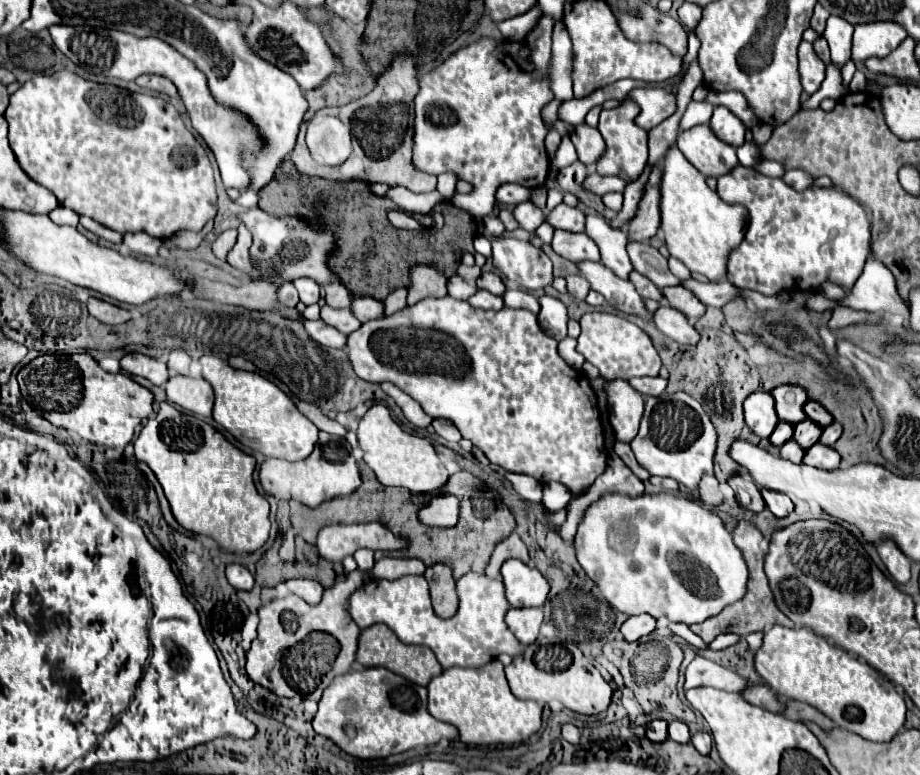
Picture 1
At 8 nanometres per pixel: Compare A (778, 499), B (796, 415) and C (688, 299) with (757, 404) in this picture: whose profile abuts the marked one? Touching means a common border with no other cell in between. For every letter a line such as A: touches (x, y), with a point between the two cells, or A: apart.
A: apart
B: touches (773, 406)
C: apart

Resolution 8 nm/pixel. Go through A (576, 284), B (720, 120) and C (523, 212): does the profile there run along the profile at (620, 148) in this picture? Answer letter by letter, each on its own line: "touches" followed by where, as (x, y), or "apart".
A: apart
B: apart
C: apart

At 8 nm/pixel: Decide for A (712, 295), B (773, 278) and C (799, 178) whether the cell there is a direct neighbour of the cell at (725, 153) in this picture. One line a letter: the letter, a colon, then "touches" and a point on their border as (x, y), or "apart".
A: apart
B: touches (729, 171)
C: apart

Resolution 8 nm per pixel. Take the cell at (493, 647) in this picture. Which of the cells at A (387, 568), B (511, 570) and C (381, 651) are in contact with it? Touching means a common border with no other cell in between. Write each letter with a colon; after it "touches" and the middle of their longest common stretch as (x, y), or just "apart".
A: touches (396, 578)
B: touches (505, 595)
C: touches (407, 643)

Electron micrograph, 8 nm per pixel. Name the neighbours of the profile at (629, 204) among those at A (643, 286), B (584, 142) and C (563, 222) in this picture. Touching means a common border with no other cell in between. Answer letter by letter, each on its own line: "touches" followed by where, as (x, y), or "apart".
A: apart
B: apart
C: apart

